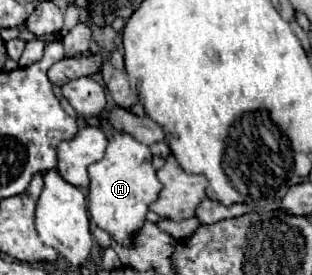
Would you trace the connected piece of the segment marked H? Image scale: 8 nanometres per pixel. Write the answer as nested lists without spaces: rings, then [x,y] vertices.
[[[116,133],[108,139],[106,155],[102,161],[88,167],[90,187],[88,187],[88,211],[92,221],[110,233],[120,245],[130,245],[132,235],[146,221],[148,205],[162,191],[162,183],[152,167],[152,151],[148,145],[138,143],[128,133]]]

